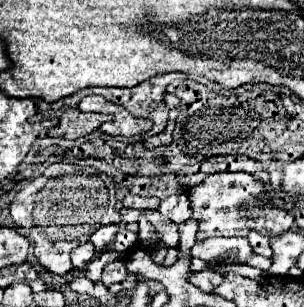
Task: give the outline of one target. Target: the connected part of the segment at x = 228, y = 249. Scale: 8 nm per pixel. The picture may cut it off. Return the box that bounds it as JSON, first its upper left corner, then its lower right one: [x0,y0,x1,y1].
[192,237,270,271]

